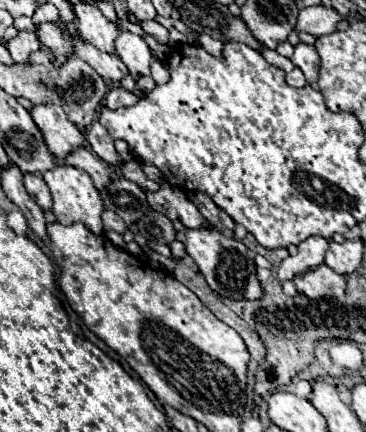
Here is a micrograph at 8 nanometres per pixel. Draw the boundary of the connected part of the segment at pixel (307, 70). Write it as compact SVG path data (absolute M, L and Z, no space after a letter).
M297 44L295 46L295 54L291 56L291 62L305 74L305 78L309 80L309 86L317 86L317 76L319 76L319 54L315 50L315 46L309 44Z

